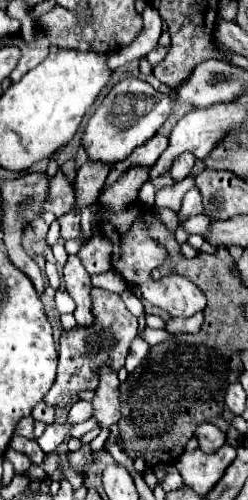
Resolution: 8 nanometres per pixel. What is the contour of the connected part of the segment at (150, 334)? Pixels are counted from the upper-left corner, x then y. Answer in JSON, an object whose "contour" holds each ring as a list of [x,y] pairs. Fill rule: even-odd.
{"contour":[[[147,326],[145,327],[141,335],[150,347],[157,345],[161,342],[170,340],[171,337],[173,337],[171,333],[168,333],[165,330],[151,329]]]}

